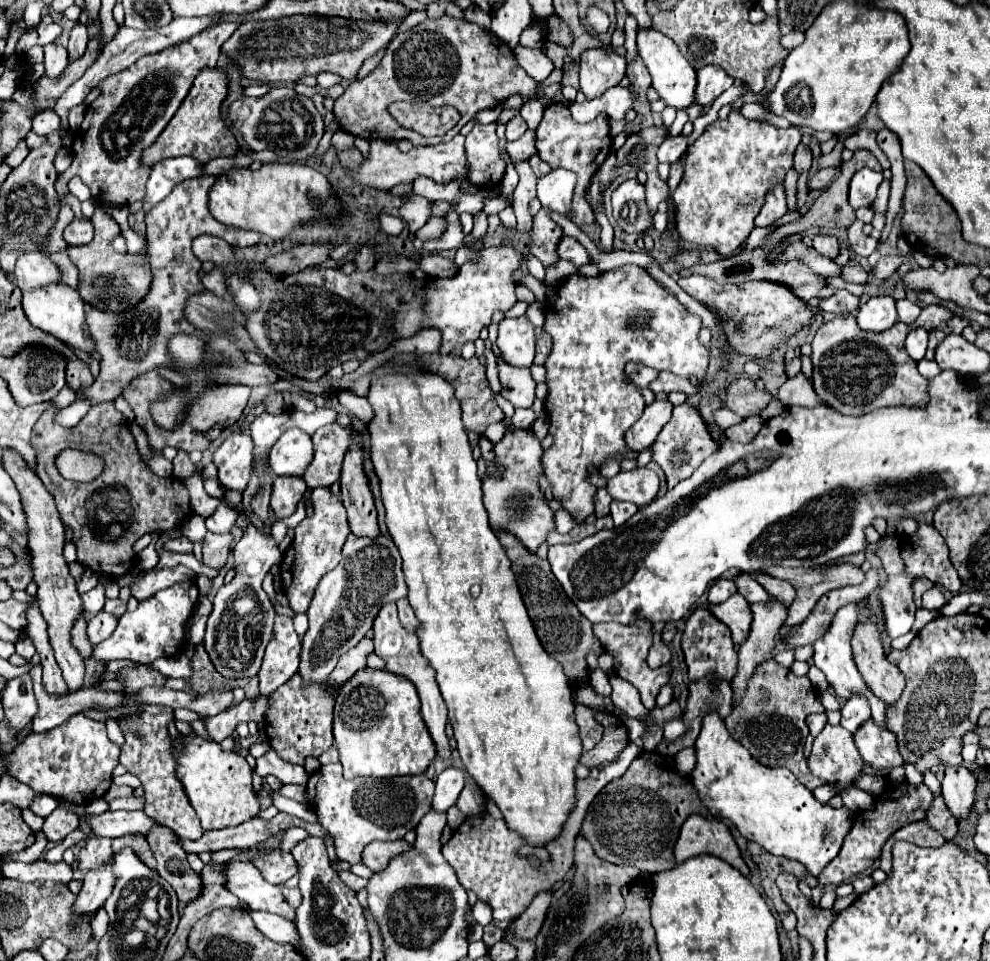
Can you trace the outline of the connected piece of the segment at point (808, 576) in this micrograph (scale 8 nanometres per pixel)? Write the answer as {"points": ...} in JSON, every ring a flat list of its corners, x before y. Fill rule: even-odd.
{"points":[[848,563,820,565,820,567,808,567,808,569,802,569,802,567,798,567,798,569,788,569,788,567,768,567,768,569,762,569,762,571,768,573,768,575,774,575,774,577,778,577,778,579,788,581,788,583,798,591,794,603,792,603,790,609,788,609,786,623,782,625,782,629,780,629,778,635,782,635,782,631,790,631,790,627,798,627,798,623,802,623,802,621,806,621,806,615,810,615,810,611,814,609,814,603,818,603,818,599,820,599,822,595,826,595,828,591,840,589,840,587,846,587,846,585,860,585,860,583,864,581,862,569,860,569,858,565,848,565]]}

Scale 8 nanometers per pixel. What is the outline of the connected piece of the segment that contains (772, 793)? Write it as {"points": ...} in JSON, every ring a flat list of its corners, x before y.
{"points":[[708,713,702,731,696,739,696,769,692,771,692,783,702,797,702,803,710,809,714,817,726,817,732,821,732,825,740,831,740,835,746,841,756,841,760,847,764,847,768,853,794,859,802,863,812,877,818,877,822,869,838,855,844,835,852,827,852,813,846,807,834,809,830,805,822,805,820,801,814,799,814,795,794,777,794,773,786,767,764,767,752,755,738,743,734,741,726,727,724,721,716,713]]}

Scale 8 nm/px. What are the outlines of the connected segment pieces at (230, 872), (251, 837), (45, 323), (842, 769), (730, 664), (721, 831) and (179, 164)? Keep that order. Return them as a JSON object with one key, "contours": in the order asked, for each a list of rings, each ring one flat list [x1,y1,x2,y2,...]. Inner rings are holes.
{"contours":[[[232,861,226,869,226,887,242,901,246,901,254,911,266,911,294,921,294,907,282,895,278,885,266,883,254,863]],[[278,813,272,821,264,821,264,819,250,819,242,825,236,827,228,827,222,831,206,831,198,841,186,841,186,839,178,839,178,843,182,845,182,849,186,853,202,853,202,851,220,851,220,849,234,849,234,847,256,847,264,841,268,841,272,835,288,829,288,827,302,827,308,831,310,837,320,837,320,839,330,839,334,841,334,837,320,825,320,823,304,823,292,815,286,813]],[[50,285,50,287,42,287,30,293,24,293,22,297,22,305,24,305,24,313,28,317,28,321,42,329,48,335,54,335,58,341,62,341,64,345,70,345,74,349,80,349,84,353,92,353,94,351,94,339,90,339,90,331,86,327,86,313,84,313,84,301,78,295,76,289,68,287,68,285]],[[826,725,824,731,814,739,808,765,810,771,826,783,848,787,856,783,864,759,858,755,850,731,840,725]],[[696,607,692,615,686,619,686,627,682,631,682,653,684,661,688,665,688,677,690,681,702,679,704,673,718,673,726,681,732,681,738,665,738,653,732,645,730,629,718,621,708,607]],[[690,815,686,819,686,823,682,825,680,837,674,845,676,865,680,865,686,859,692,859,696,855,702,855,702,853,714,855,714,857,730,863,742,875,750,877,750,869,742,861,738,845,734,843,728,827,718,819,704,819,700,815]],[[174,157,164,159,152,167,152,175,148,179,146,197,144,197,144,211,148,211,152,205,162,201,174,185,196,179,204,175,204,165,198,163,194,157]]]}

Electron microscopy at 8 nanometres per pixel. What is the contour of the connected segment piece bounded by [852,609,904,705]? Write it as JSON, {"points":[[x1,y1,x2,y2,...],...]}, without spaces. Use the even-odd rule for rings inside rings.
{"points":[[858,609,858,615,860,615,860,621,858,621,854,637,852,637,854,661,858,663,858,671,860,671,862,679,866,679,866,685,870,687,870,691,874,691,874,695,878,695,878,699,882,699,886,705,892,705,892,703,896,703,896,699,900,699,900,695,904,691,904,675,902,675,902,671,898,671,896,665,892,665,886,659,886,653,880,643,880,633,876,627,876,615,872,613,872,609]]}

